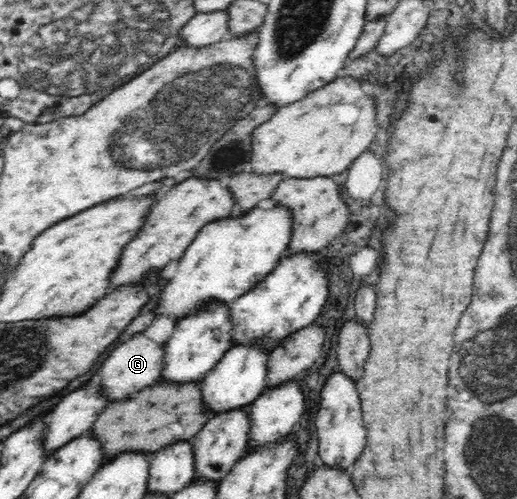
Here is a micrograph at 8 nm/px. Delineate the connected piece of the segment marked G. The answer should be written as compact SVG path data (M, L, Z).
M143 333L133 335L129 340L121 342L100 366L101 372L96 374L100 384L100 392L110 402L133 398L139 390L153 386L160 381L164 365L164 344L159 344L145 337Z

